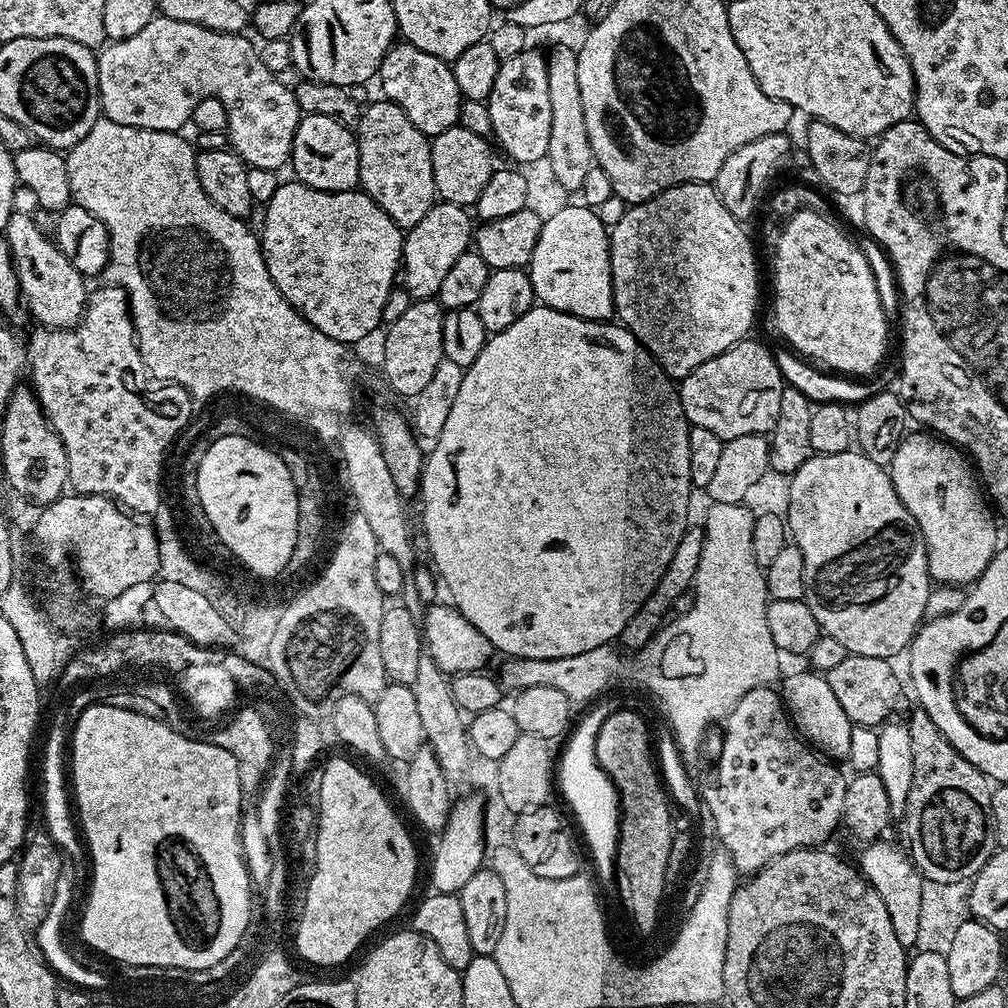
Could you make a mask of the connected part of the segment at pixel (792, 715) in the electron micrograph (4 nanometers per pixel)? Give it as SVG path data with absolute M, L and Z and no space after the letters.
M815 670L808 672L792 672L783 677L784 685L779 685L778 691L788 712L792 727L815 751L836 762L847 761L850 754L850 734L854 725L846 718L846 710L842 710L834 690L830 690L827 675Z

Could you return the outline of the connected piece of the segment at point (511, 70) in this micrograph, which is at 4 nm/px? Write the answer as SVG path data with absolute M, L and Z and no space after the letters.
M525 50L514 54L514 58L500 61L498 78L494 78L494 90L490 90L487 101L495 143L509 156L509 161L517 165L536 164L545 159L550 146L550 82L548 81L548 61L545 53Z

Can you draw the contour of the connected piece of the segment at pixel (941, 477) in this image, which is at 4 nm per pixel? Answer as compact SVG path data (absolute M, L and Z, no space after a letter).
M920 432L907 433L900 441L888 468L892 485L922 530L929 576L937 585L971 586L998 551L997 517L965 453L941 437Z

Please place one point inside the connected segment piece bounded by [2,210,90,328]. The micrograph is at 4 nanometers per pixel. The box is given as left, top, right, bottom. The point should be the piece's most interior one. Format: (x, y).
(55, 293)

